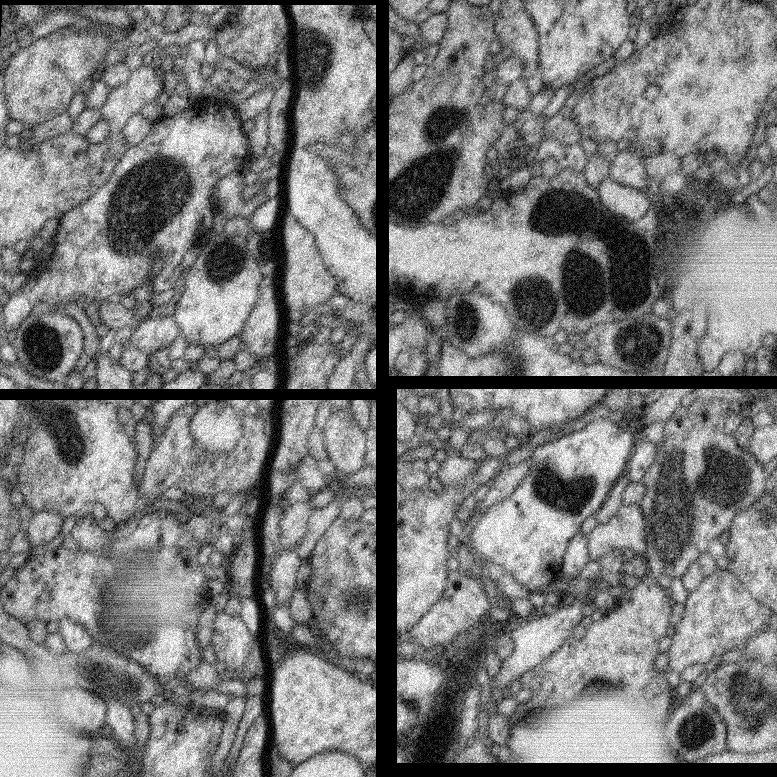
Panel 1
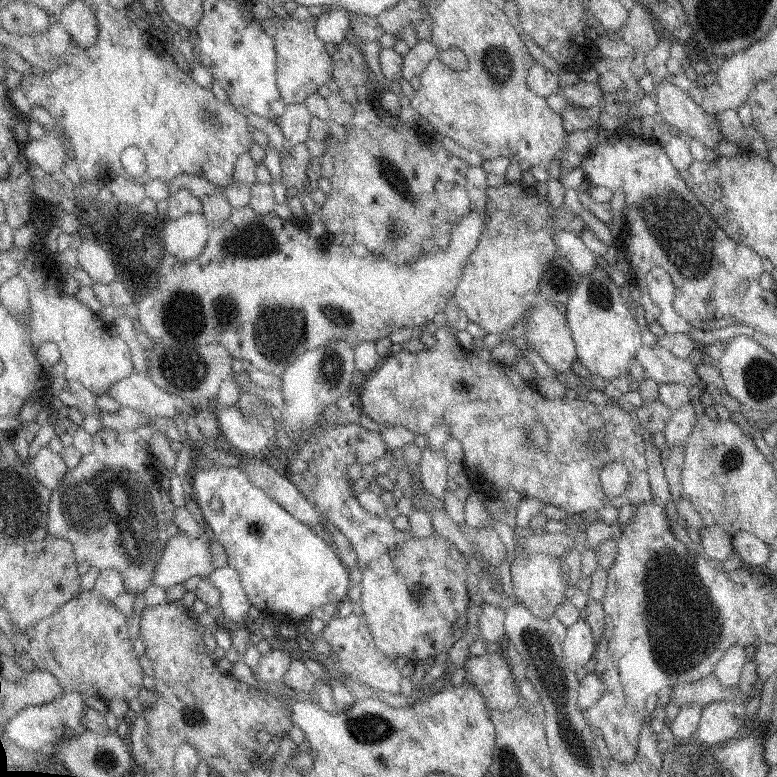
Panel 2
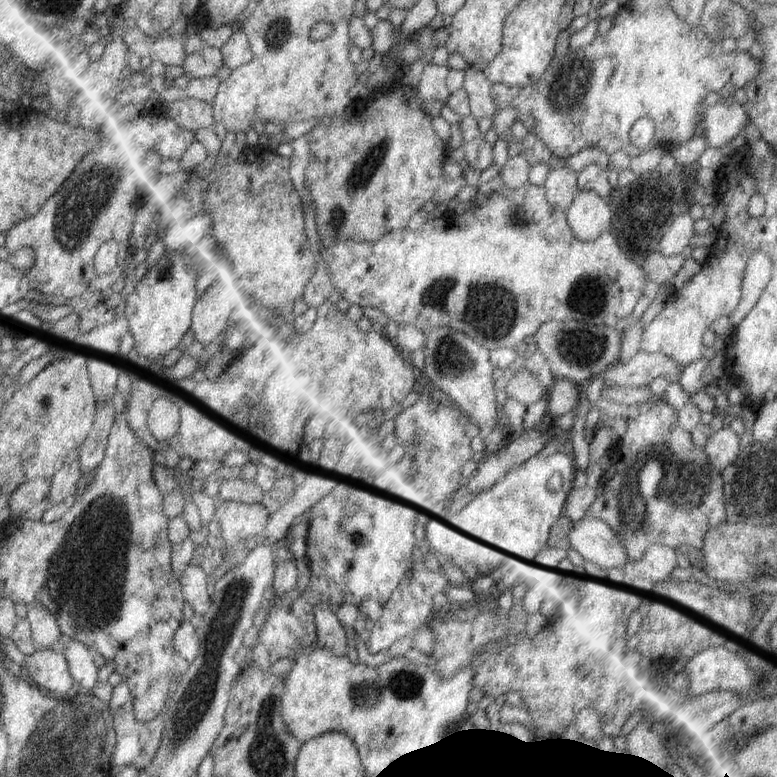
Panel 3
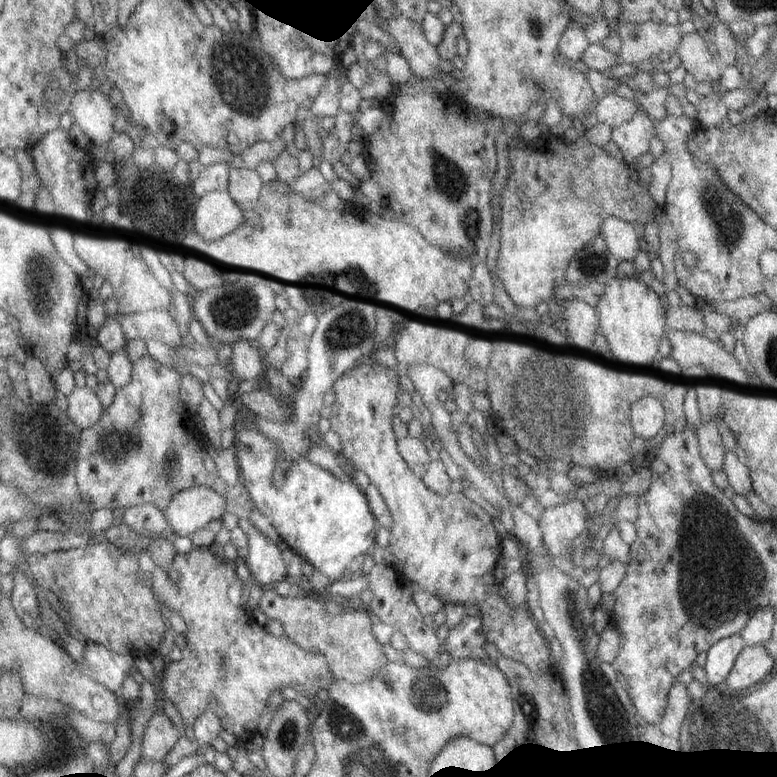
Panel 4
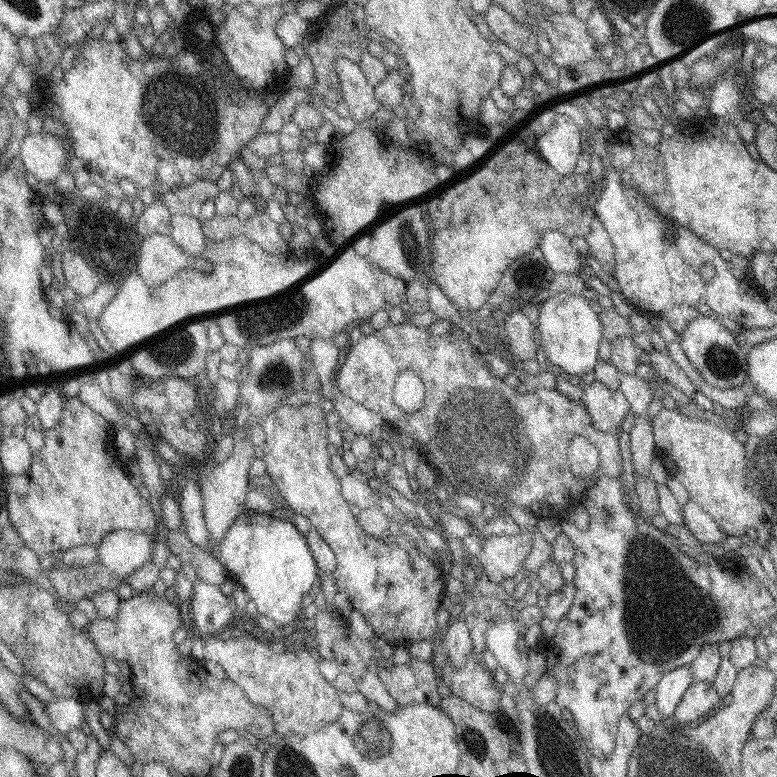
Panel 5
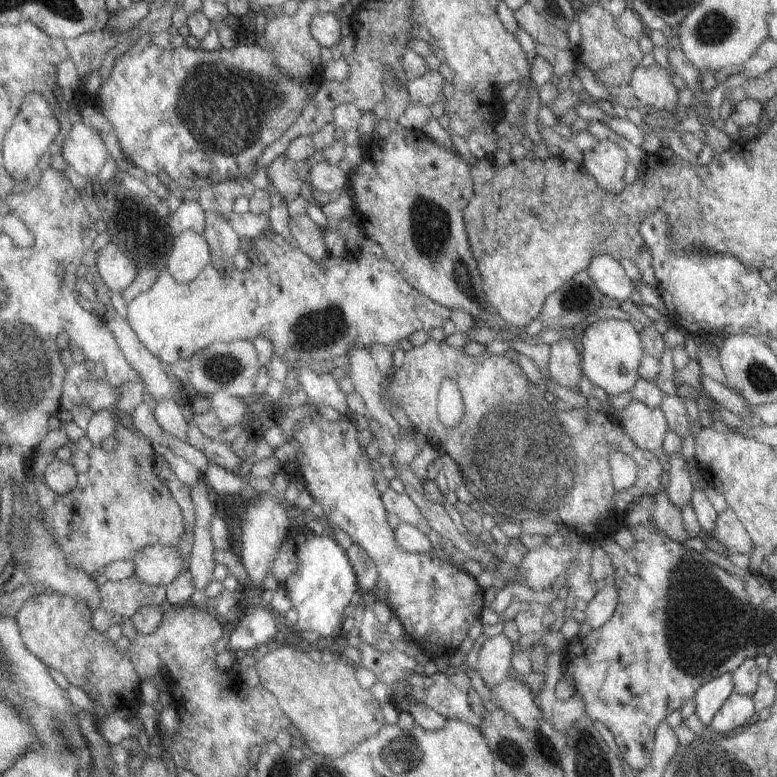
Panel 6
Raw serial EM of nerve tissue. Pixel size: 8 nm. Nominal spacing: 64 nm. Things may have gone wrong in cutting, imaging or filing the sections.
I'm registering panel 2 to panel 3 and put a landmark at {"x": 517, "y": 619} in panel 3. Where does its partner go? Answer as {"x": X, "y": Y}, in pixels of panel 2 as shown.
{"x": 258, "y": 667}

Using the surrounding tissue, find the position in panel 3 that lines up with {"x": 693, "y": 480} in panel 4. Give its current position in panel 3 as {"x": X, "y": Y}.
{"x": 111, "y": 481}

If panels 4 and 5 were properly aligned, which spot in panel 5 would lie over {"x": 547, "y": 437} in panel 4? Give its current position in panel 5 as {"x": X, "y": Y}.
{"x": 481, "y": 475}

